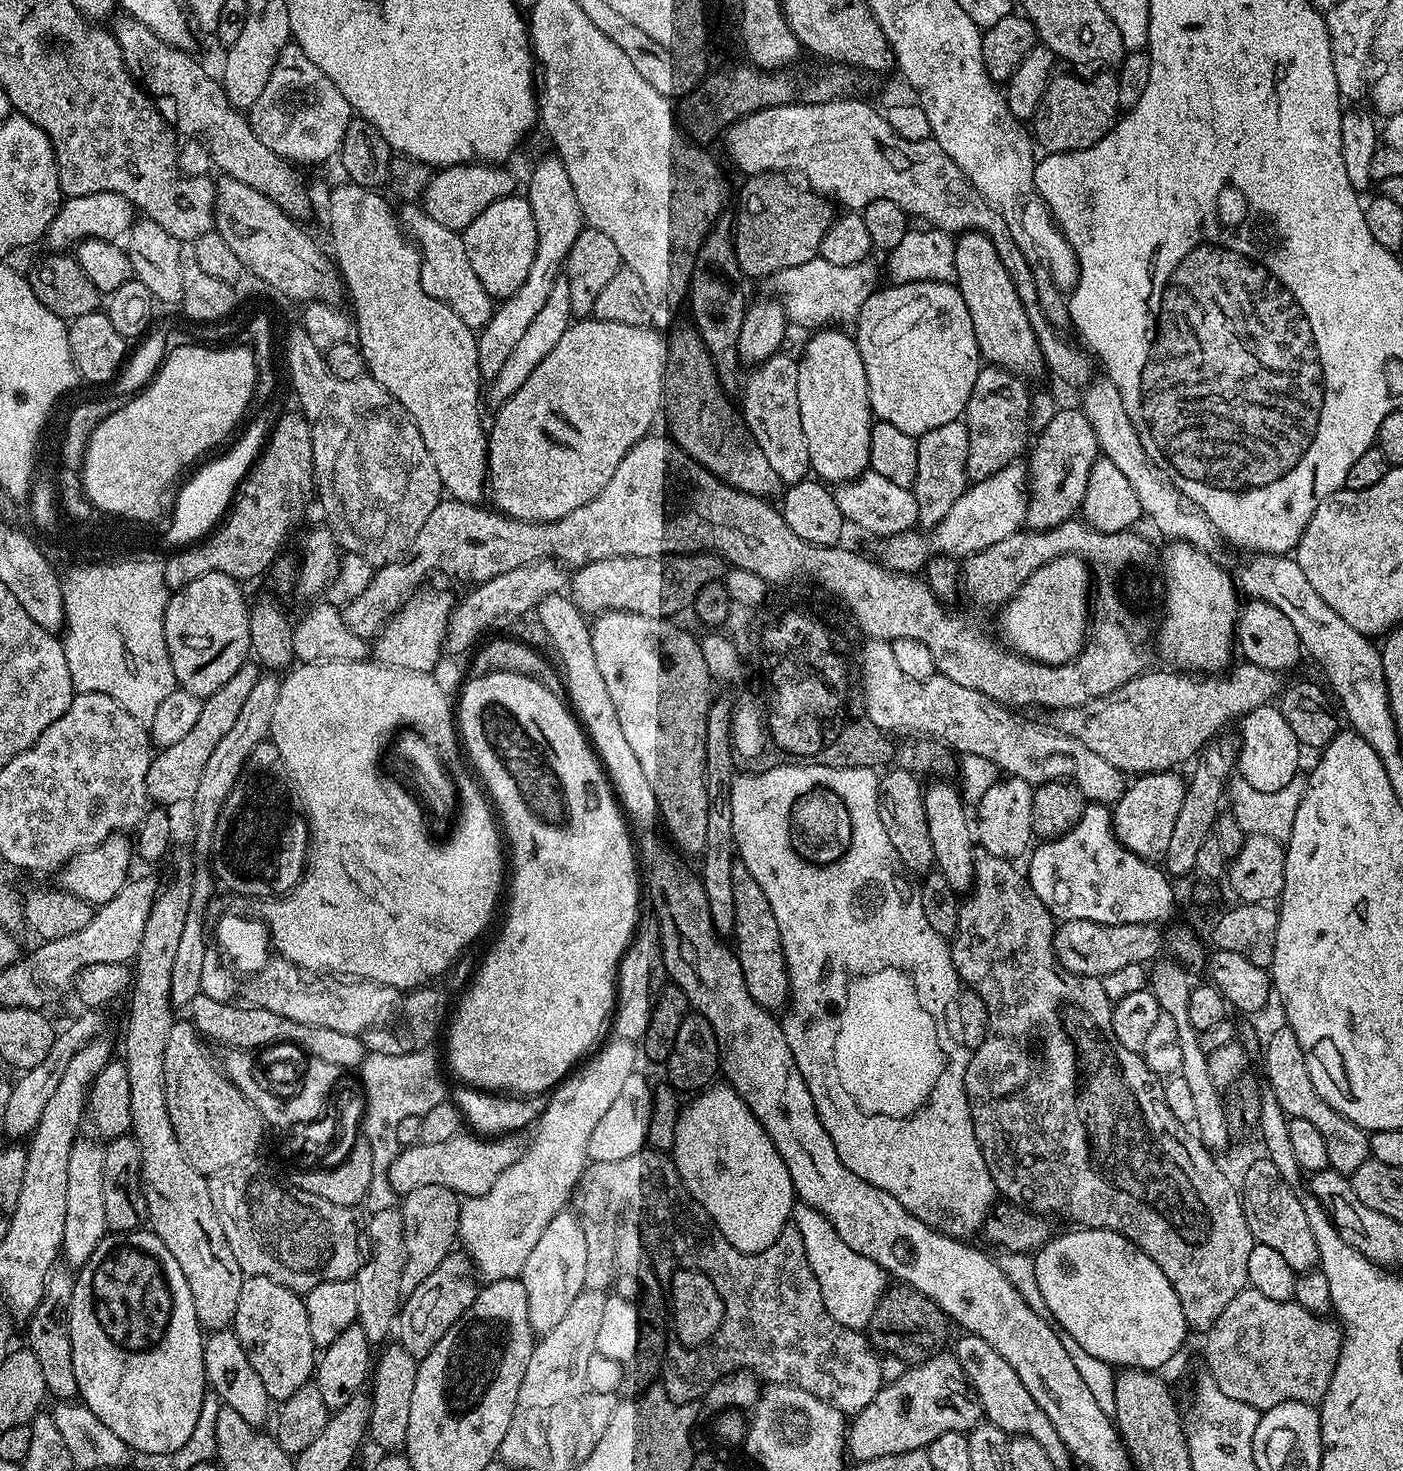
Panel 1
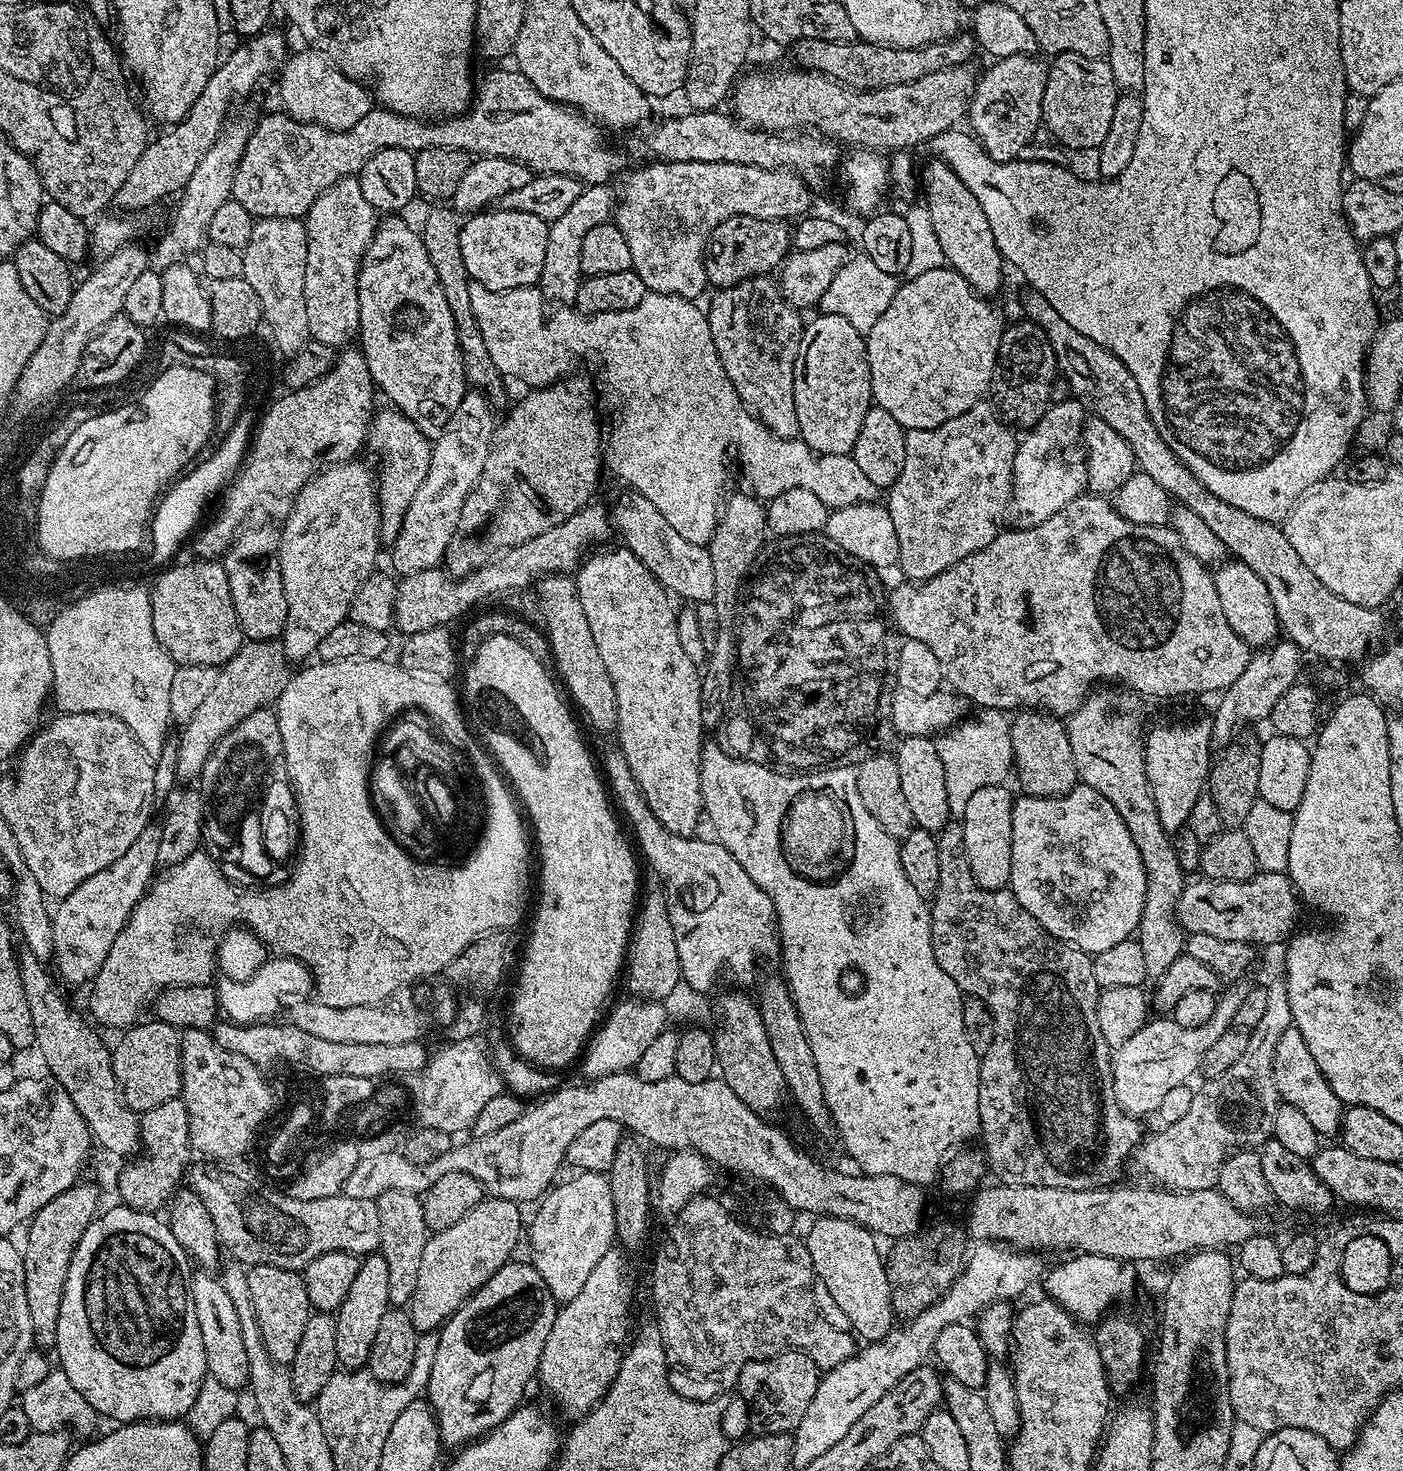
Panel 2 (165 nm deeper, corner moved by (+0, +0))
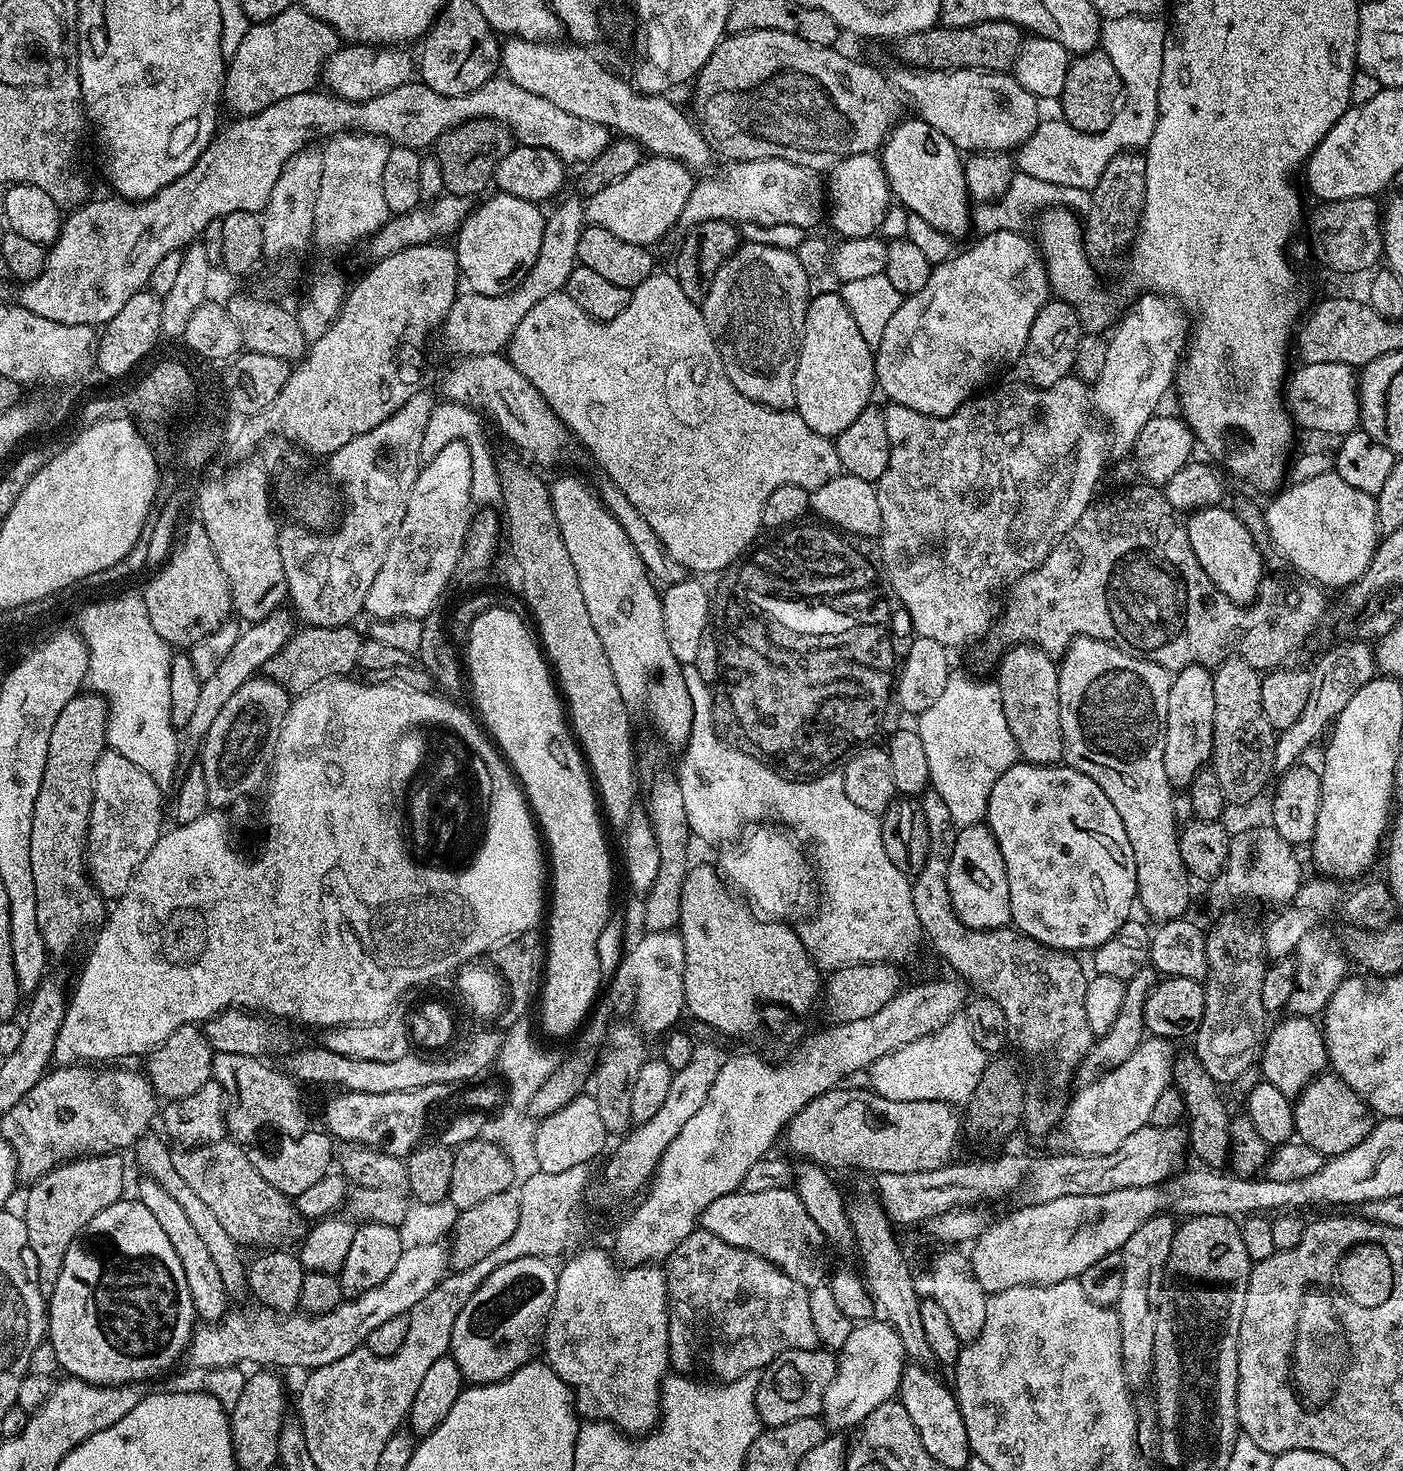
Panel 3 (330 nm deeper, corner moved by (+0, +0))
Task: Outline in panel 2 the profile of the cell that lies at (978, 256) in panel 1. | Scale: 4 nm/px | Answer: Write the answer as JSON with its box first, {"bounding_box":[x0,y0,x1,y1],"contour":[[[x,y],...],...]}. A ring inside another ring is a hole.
{"bounding_box":[922,159,1006,297],"contour":[[[930,159],[922,168],[922,180],[928,183],[928,201],[926,207],[930,214],[930,222],[934,222],[934,234],[938,234],[938,243],[942,246],[942,254],[947,267],[953,268],[979,296],[995,297],[1000,283],[1004,280],[1006,261],[1000,255],[994,242],[994,233],[990,231],[990,221],[982,214],[982,206],[978,198],[966,190],[966,182],[954,174],[954,170],[944,160]]]}

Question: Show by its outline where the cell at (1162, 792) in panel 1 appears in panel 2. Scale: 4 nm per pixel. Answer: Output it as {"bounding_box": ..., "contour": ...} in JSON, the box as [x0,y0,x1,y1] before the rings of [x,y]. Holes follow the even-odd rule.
{"bounding_box":[1144,720,1214,834],"contour":[[[1176,720],[1173,724],[1149,727],[1144,742],[1146,778],[1158,806],[1158,820],[1168,833],[1175,834],[1188,824],[1194,802],[1205,795],[1214,763],[1212,726],[1205,720]]]}

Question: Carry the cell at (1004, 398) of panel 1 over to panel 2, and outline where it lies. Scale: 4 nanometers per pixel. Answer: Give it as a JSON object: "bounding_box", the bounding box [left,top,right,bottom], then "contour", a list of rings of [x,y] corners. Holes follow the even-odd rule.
{"bounding_box":[990,318,1057,429],"contour":[[[1020,318],[1017,324],[1009,323],[1002,334],[990,389],[991,399],[997,409],[1005,417],[1013,416],[1021,424],[1021,429],[1033,428],[1052,403],[1052,387],[1057,375],[1054,349],[1050,346],[1042,326],[1027,318]]]}

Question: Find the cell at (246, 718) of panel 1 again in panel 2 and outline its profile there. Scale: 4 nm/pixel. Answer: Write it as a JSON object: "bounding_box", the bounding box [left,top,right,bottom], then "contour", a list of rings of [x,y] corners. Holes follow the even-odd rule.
{"bounding_box":[279,458,382,661],"contour":[[[353,458],[342,464],[334,464],[330,468],[325,468],[319,472],[310,482],[306,482],[306,486],[302,486],[302,490],[297,494],[296,501],[292,504],[291,512],[287,513],[284,528],[279,529],[280,533],[280,565],[282,566],[282,586],[286,590],[286,626],[284,627],[284,635],[282,643],[284,645],[284,653],[287,654],[289,661],[296,660],[307,661],[309,658],[315,657],[320,650],[322,638],[326,638],[326,634],[330,634],[330,630],[334,630],[334,626],[338,626],[343,620],[348,619],[348,611],[350,610],[350,602],[354,602],[354,594],[358,594],[358,586],[362,582],[366,582],[366,578],[371,576],[376,564],[376,551],[382,547],[380,539],[380,502],[376,498],[376,489],[378,487],[378,476],[375,471],[372,472],[364,464],[359,464],[359,459]]]}

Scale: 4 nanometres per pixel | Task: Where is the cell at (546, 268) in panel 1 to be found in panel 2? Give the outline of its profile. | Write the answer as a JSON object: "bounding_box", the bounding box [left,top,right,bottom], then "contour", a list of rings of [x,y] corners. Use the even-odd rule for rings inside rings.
{"bounding_box":[390,391,494,577],"contour":[[[465,391],[462,402],[458,402],[458,410],[454,410],[454,414],[450,414],[450,422],[446,422],[442,434],[435,437],[426,482],[422,482],[422,486],[418,486],[418,494],[414,494],[414,498],[410,502],[410,510],[406,510],[406,518],[402,520],[402,530],[390,544],[392,564],[400,571],[401,577],[422,570],[430,570],[443,561],[446,550],[450,546],[450,538],[456,532],[458,514],[462,510],[470,490],[478,482],[478,478],[482,474],[482,466],[486,466],[486,454],[489,444],[492,443],[494,431],[492,412],[494,412],[493,405],[488,403],[483,392]]]}

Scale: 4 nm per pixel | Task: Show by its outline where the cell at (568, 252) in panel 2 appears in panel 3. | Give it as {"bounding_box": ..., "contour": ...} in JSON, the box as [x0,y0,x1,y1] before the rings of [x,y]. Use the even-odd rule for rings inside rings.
{"bounding_box":[584,156,695,247],"contour":[[[653,156],[643,159],[623,178],[591,193],[586,200],[584,217],[588,224],[602,224],[610,233],[644,247],[652,246],[675,223],[695,184],[693,171],[677,159]]]}

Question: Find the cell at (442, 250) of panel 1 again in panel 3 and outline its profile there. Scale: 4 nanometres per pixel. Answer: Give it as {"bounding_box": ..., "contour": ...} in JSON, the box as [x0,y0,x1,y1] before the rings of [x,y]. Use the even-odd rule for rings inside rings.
{"bounding_box":[506,270,842,574],"contour":[[[660,270],[653,271],[652,275],[646,278],[646,282],[631,289],[631,294],[632,297],[626,310],[622,310],[618,318],[609,320],[590,318],[590,314],[586,314],[582,306],[578,306],[578,302],[574,302],[574,298],[568,296],[567,291],[561,290],[547,294],[546,298],[542,298],[518,322],[517,328],[513,330],[512,337],[508,340],[506,357],[520,374],[534,384],[535,389],[549,404],[568,432],[575,439],[577,436],[588,447],[588,452],[596,459],[597,466],[605,472],[604,476],[612,481],[614,486],[618,486],[622,494],[626,494],[631,505],[642,514],[642,518],[646,518],[647,525],[654,530],[654,534],[661,540],[662,546],[670,557],[680,563],[689,573],[716,572],[715,574],[720,574],[742,555],[744,549],[752,543],[754,534],[761,531],[760,519],[766,498],[770,498],[770,494],[778,490],[778,486],[802,486],[813,490],[839,476],[842,469],[838,462],[838,450],[829,437],[810,430],[810,426],[802,422],[802,418],[795,410],[767,408],[765,404],[754,402],[741,394],[738,386],[730,382],[722,366],[720,351],[716,349],[714,338],[706,326],[706,318],[701,305],[686,298],[686,293],[682,290],[682,286],[678,286],[675,275],[668,273],[667,276]]]}

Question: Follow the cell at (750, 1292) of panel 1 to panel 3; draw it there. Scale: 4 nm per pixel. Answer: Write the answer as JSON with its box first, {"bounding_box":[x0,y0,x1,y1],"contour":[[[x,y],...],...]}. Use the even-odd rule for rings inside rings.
{"bounding_box":[664,1230,821,1382],"contour":[[[703,1230],[691,1232],[688,1237],[670,1253],[664,1268],[664,1277],[668,1280],[668,1358],[671,1367],[680,1374],[696,1374],[696,1371],[709,1372],[709,1377],[720,1382],[737,1380],[751,1372],[760,1372],[768,1367],[768,1363],[778,1354],[793,1348],[794,1350],[810,1350],[821,1347],[818,1330],[814,1330],[814,1314],[810,1314],[810,1291],[802,1282],[790,1278],[774,1262],[754,1254],[750,1250],[742,1250],[738,1246],[730,1246],[730,1242],[722,1242],[714,1234]]]}

